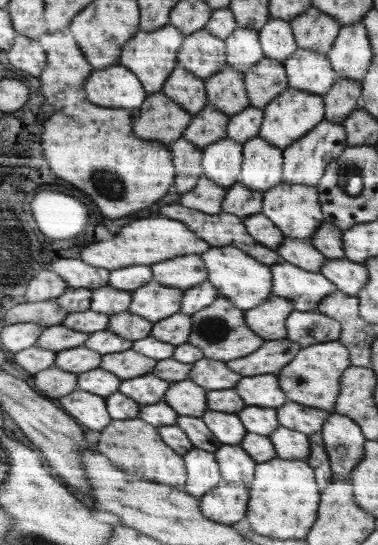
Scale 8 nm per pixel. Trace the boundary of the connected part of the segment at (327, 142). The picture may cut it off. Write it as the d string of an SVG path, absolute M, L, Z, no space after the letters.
M326 119L321 121L307 136L301 137L296 144L289 145L289 148L283 151L283 183L316 187L327 165L336 160L348 147L347 139L347 130L342 124Z

